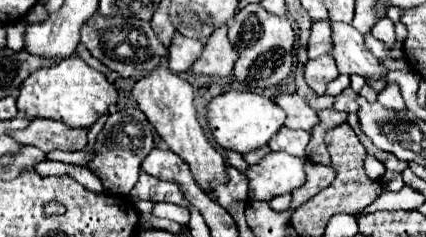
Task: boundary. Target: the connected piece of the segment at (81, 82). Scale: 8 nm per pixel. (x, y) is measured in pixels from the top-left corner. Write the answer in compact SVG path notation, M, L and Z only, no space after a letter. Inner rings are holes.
M79 56L63 58L53 66L35 70L19 88L17 108L31 118L59 120L71 128L89 128L95 120L107 114L109 106L117 102L115 86L99 72L89 68Z

